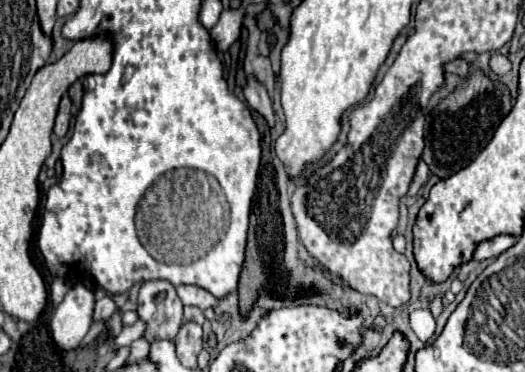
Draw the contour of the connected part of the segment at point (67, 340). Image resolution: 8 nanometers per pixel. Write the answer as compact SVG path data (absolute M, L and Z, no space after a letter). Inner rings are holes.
M84 284L70 288L58 308L50 314L50 328L54 342L62 350L74 350L80 346L92 324L94 312L94 292Z

